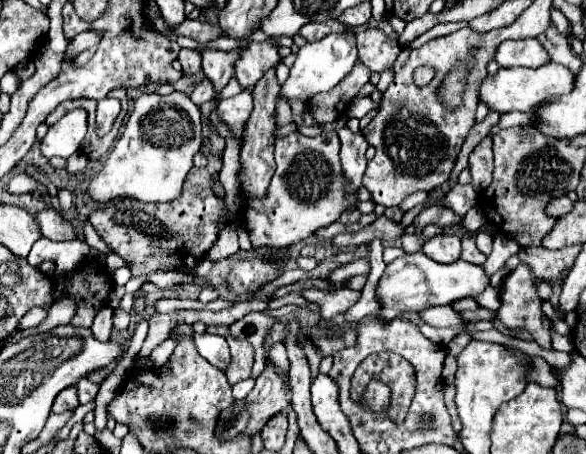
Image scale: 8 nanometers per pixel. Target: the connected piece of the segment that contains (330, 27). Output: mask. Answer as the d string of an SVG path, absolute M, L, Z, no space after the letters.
M333 20L333 22L313 22L313 24L305 24L299 34L307 40L307 42L313 42L313 40L321 40L323 36L327 34L343 34L343 32L349 32L349 28L345 28L339 20Z

